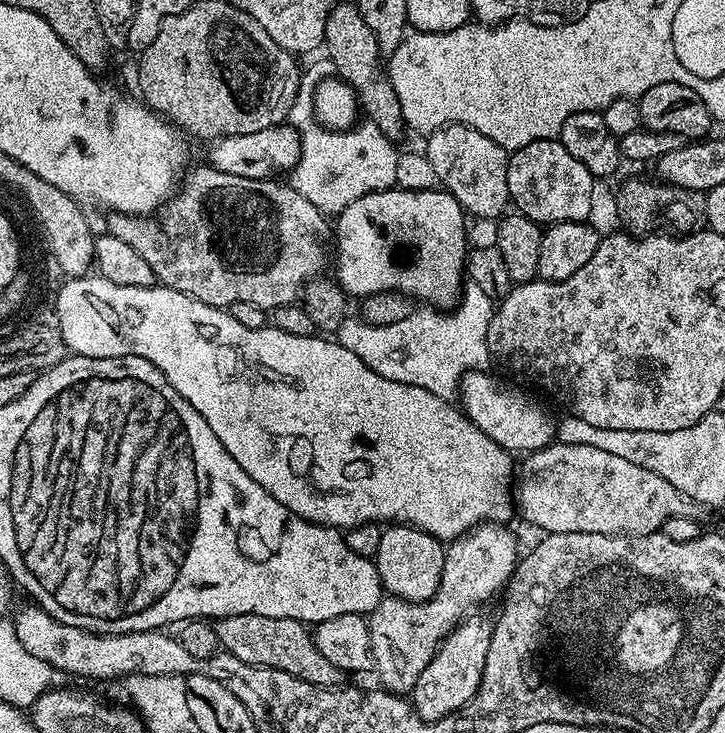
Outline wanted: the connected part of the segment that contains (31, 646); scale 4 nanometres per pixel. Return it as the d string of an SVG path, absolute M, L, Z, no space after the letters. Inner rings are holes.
M39 606L24 608L14 619L14 627L22 646L30 650L36 658L42 658L57 672L69 672L72 676L85 676L88 680L116 680L135 676L183 676L197 671L198 662L190 658L190 653L182 645L175 635L167 636L167 631L153 630L151 632L123 632L113 636L102 636L95 630L79 628L78 626L66 626L64 621L55 620L49 612Z

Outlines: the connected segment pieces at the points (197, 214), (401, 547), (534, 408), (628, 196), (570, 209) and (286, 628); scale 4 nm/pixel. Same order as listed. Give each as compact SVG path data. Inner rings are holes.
M216 166L196 168L190 172L158 214L112 214L109 215L107 231L138 250L138 254L150 262L157 281L163 287L178 290L215 308L227 309L239 301L254 302L254 306L265 310L297 303L305 284L319 277L324 263L330 260L330 224L324 221L327 220L325 213L320 212L314 202L302 198L291 183L279 184L281 181L276 178L242 178L226 174Z
M407 524L385 527L379 552L374 558L383 591L402 600L429 600L442 582L445 551L441 541L420 528Z
M477 370L475 372L467 372L464 379L460 381L458 396L464 399L462 403L462 411L489 436L495 436L496 440L505 445L509 451L519 454L531 454L537 452L540 448L546 448L553 443L554 437L557 435L557 425L547 416L548 412L542 405L536 404L536 400L532 396L512 396L512 392L502 385L496 385L494 381L488 380L487 371Z
M628 180L616 196L616 212L620 215L619 227L634 236L657 234L691 234L699 232L708 223L706 195L687 192L673 184L656 180Z
M559 139L539 140L530 142L526 146L515 149L508 158L508 195L513 205L517 204L519 215L530 218L534 223L541 226L561 224L563 220L579 220L581 222L589 219L592 212L592 184L594 178L566 146L560 144Z
M233 612L221 615L215 625L221 649L234 654L234 658L242 658L242 662L250 662L256 668L277 668L322 688L336 688L346 680L345 673L334 666L334 662L329 662L322 650L318 650L318 646L312 641L312 632L304 629L307 627L299 620L270 618L264 613Z

